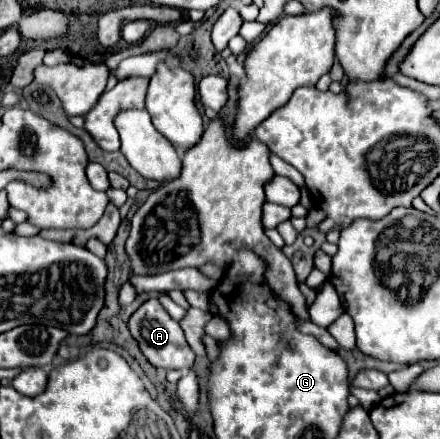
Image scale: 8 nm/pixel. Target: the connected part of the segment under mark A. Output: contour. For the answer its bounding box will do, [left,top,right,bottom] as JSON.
[127,298,195,370]

